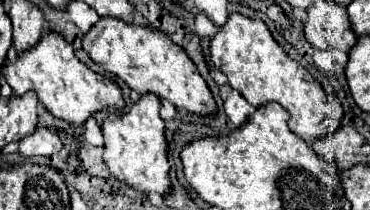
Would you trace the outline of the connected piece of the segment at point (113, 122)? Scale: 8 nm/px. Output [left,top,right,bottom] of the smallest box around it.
[103,94,169,194]

